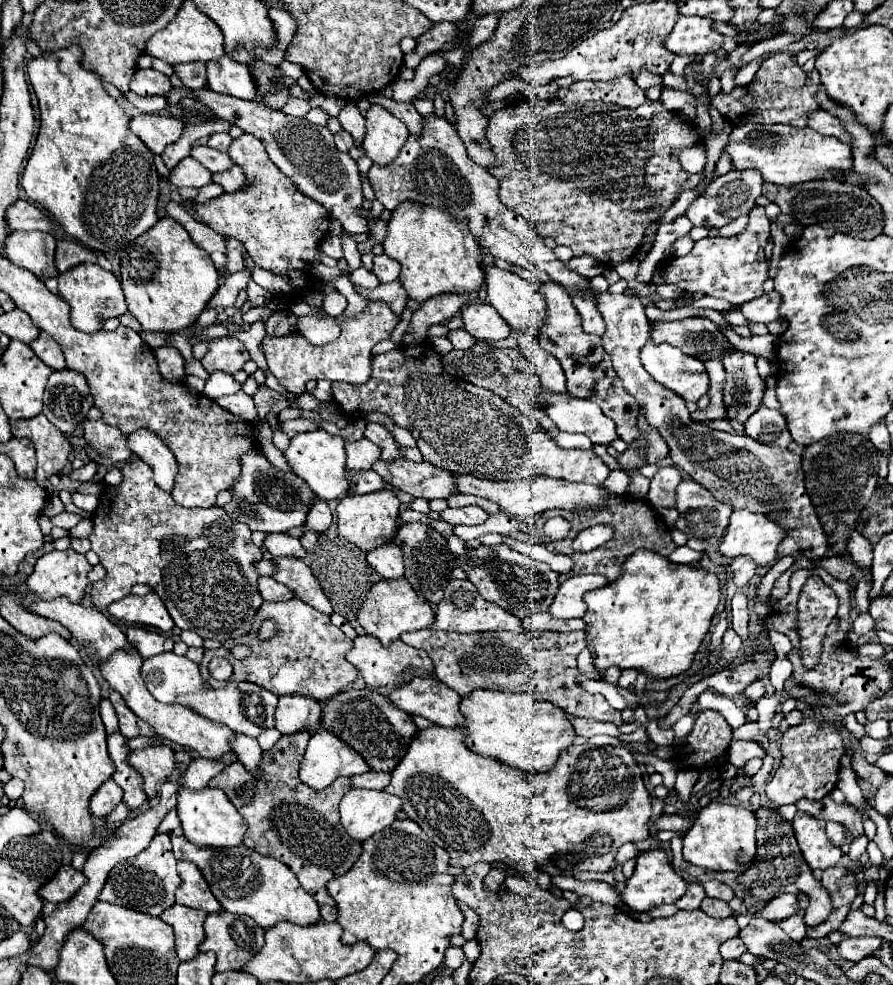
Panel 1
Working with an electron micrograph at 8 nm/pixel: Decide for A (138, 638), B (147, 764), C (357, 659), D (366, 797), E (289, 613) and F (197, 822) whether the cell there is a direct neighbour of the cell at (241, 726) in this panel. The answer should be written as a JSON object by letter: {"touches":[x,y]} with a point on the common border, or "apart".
{"A":{"touches":[153,655]},"B":"apart","C":"apart","D":"apart","E":{"touches":[256,685]},"F":"apart"}

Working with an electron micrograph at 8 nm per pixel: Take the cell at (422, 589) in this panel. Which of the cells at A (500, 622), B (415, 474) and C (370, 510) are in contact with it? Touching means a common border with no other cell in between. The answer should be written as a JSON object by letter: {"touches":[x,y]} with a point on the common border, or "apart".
{"A":{"touches":[443,593]},"B":"apart","C":{"touches":[395,531]}}

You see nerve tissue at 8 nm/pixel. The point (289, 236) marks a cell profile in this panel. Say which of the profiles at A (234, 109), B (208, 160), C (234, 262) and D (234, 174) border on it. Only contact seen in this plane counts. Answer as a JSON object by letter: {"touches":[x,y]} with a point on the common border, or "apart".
{"A":{"touches":[287,175]},"B":{"touches":[230,158]},"C":{"touches":[239,242]},"D":{"touches":[246,180]}}

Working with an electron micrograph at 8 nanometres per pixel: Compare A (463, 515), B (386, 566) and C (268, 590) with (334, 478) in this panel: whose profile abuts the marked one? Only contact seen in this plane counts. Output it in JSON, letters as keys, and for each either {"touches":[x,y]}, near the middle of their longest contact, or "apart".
{"A":"apart","B":"apart","C":"apart"}

